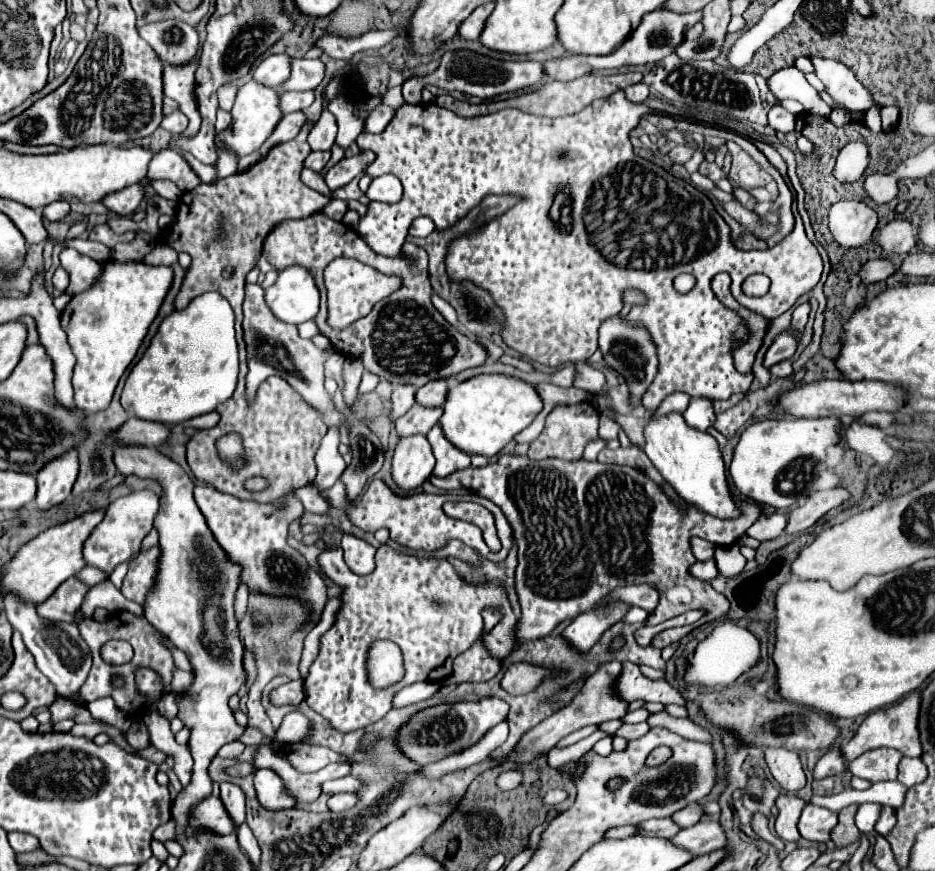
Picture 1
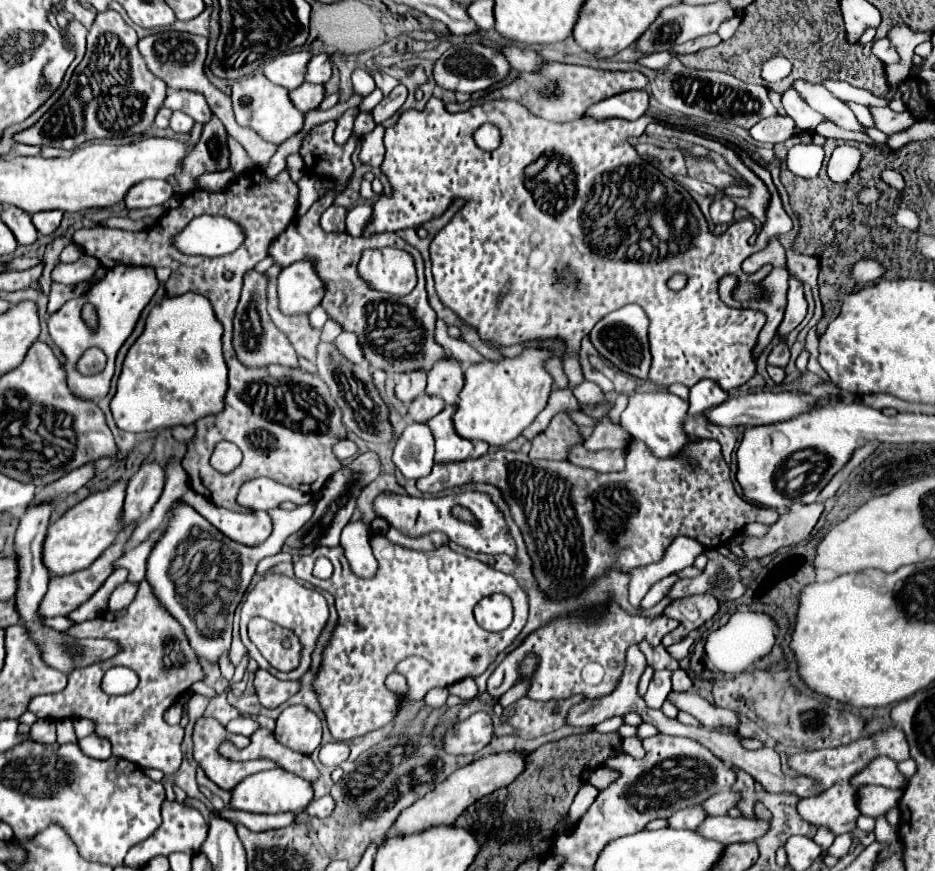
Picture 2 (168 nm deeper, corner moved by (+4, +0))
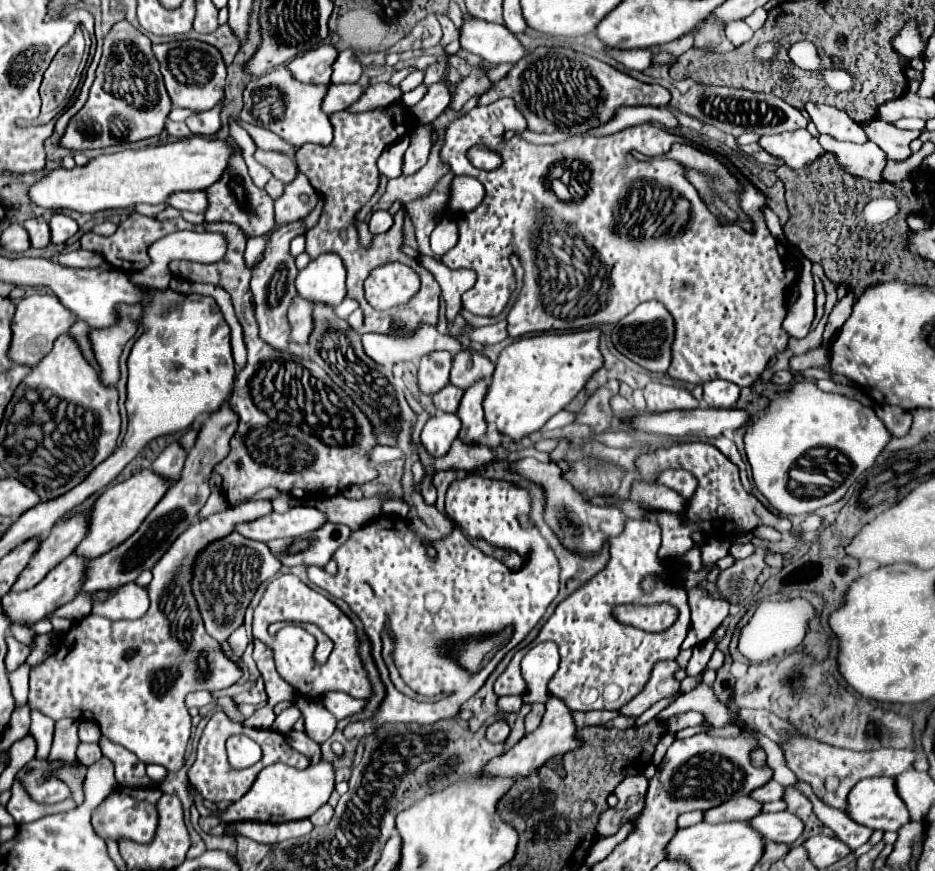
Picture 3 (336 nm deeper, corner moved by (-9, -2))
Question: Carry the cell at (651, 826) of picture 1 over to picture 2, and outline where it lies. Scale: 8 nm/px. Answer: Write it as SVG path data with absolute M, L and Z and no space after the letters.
M691 806L691 808L683 808L679 812L675 812L673 816L667 818L671 828L689 828L695 830L705 818L705 812L701 810L701 806Z

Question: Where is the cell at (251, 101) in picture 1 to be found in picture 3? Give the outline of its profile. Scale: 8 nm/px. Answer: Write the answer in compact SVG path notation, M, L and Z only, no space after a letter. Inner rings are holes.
M278 66L264 76L254 78L244 90L244 108L240 118L244 122L268 128L270 132L278 134L282 140L290 142L292 146L300 148L308 142L328 146L332 142L332 124L330 116L322 112L322 98L328 90L328 84L314 86L306 82L298 82L286 66ZM246 112L246 114L244 114ZM246 116L246 118L244 118Z

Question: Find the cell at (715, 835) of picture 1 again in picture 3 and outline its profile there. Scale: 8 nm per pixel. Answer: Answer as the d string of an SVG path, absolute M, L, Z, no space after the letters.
M778 812L778 814L758 814L750 820L750 824L772 842L792 844L804 832L804 824L792 812Z

